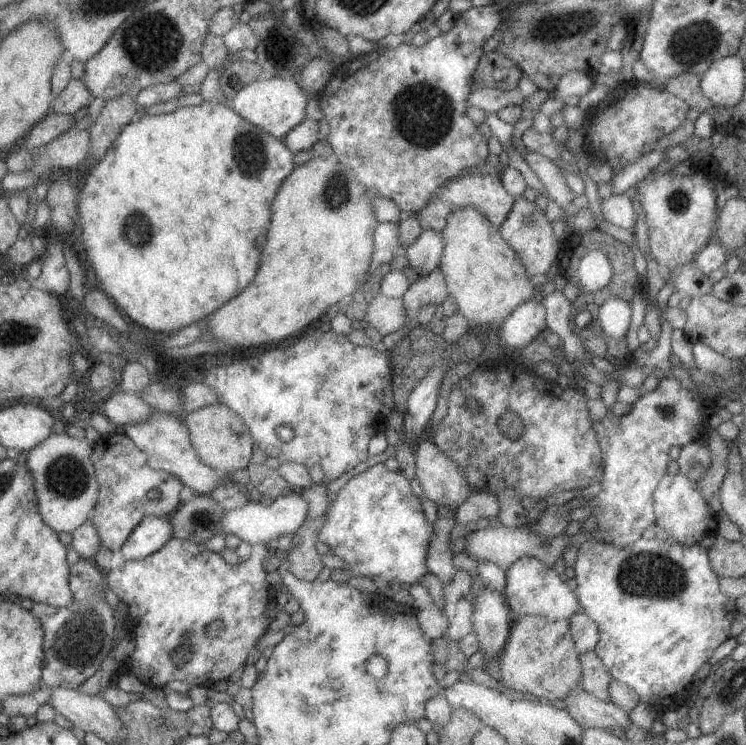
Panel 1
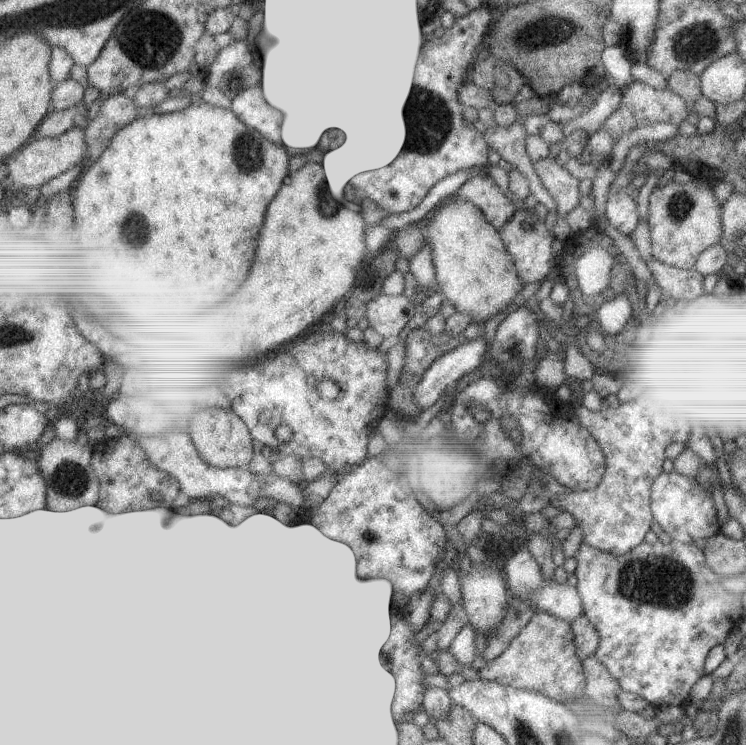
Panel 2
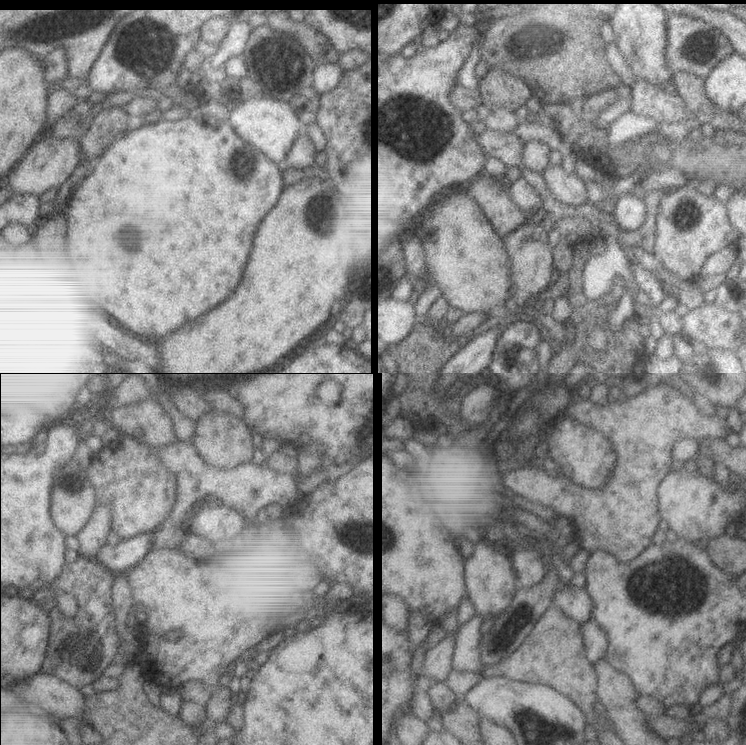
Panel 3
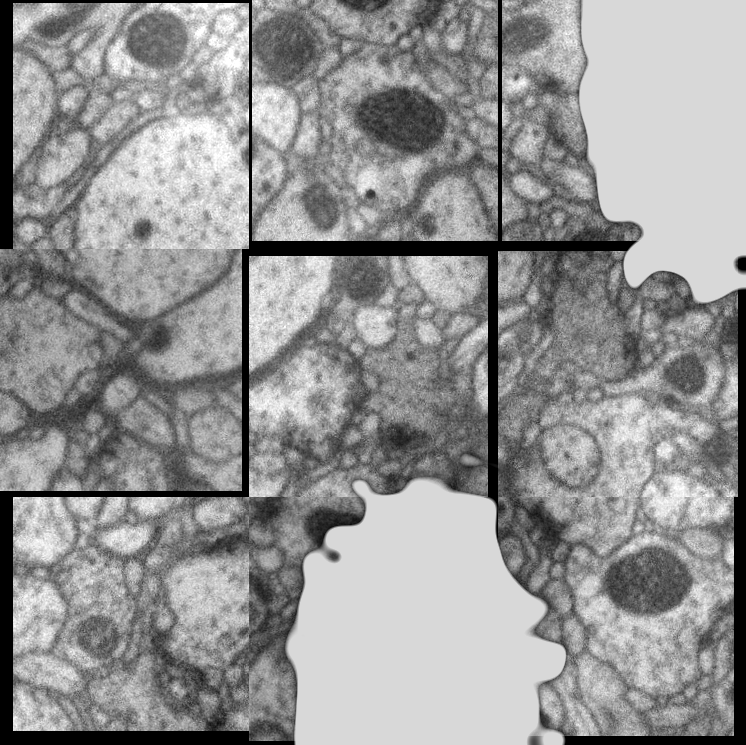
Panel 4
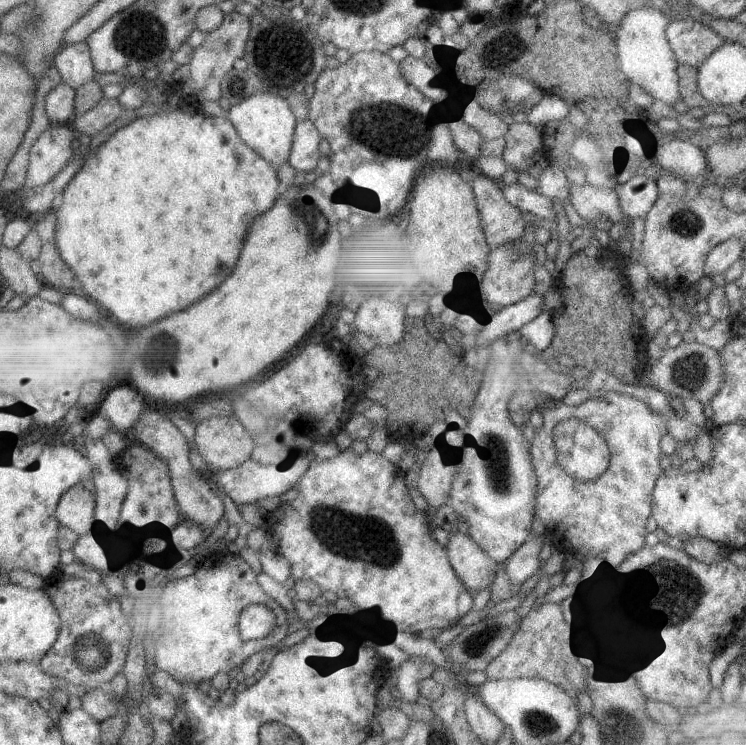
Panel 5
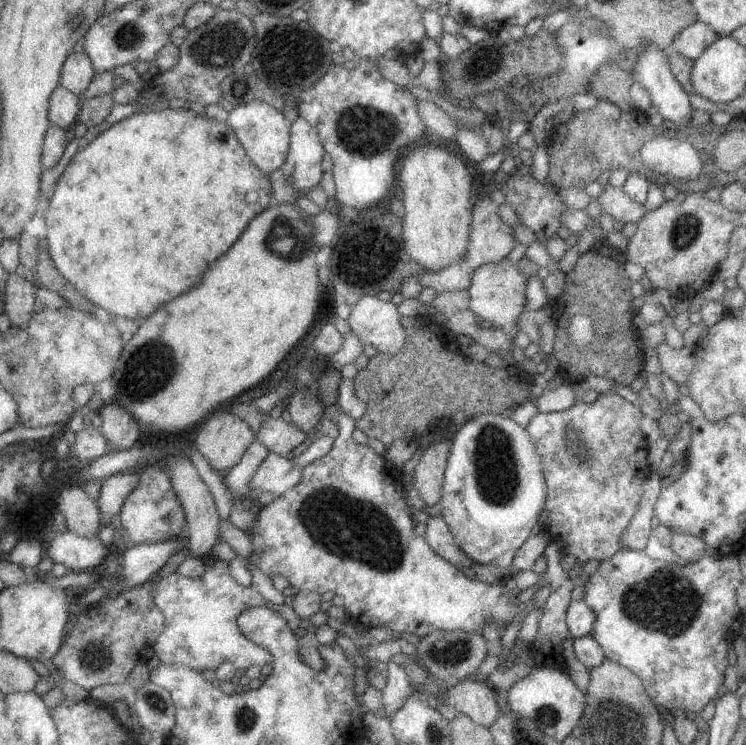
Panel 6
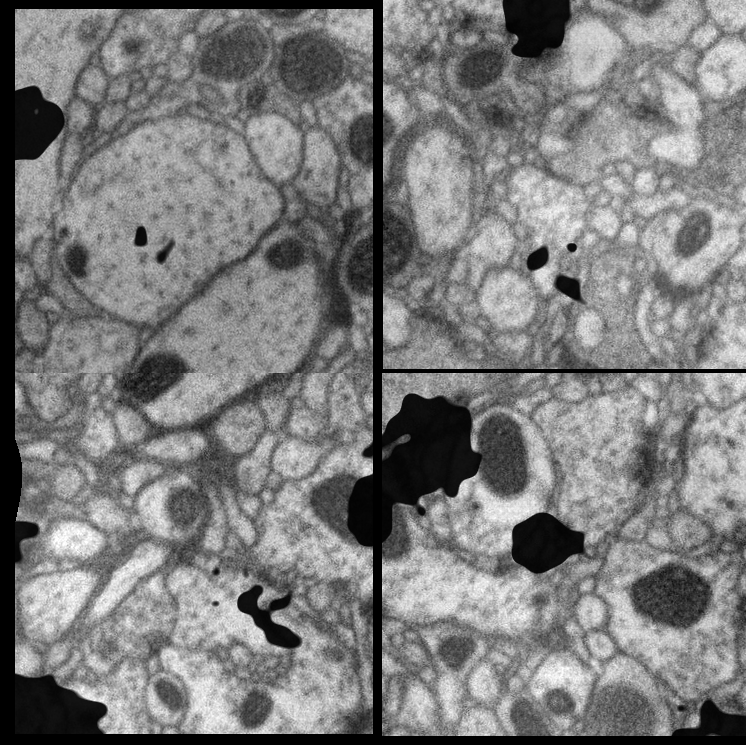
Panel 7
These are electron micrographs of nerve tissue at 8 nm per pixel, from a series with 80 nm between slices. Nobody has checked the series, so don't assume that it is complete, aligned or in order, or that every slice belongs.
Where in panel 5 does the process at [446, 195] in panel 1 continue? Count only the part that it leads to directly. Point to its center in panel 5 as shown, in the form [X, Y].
[502, 224]

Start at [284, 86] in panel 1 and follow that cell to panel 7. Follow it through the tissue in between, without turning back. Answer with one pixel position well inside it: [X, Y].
[276, 142]

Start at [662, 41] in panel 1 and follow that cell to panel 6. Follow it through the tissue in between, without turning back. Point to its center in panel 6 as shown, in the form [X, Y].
[691, 42]

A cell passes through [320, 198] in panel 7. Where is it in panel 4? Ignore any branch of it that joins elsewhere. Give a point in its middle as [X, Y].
[306, 143]

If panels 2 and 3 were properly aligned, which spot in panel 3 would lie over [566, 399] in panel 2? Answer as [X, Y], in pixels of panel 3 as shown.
[575, 399]

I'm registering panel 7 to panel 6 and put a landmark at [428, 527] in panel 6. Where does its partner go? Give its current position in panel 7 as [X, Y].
[437, 517]

